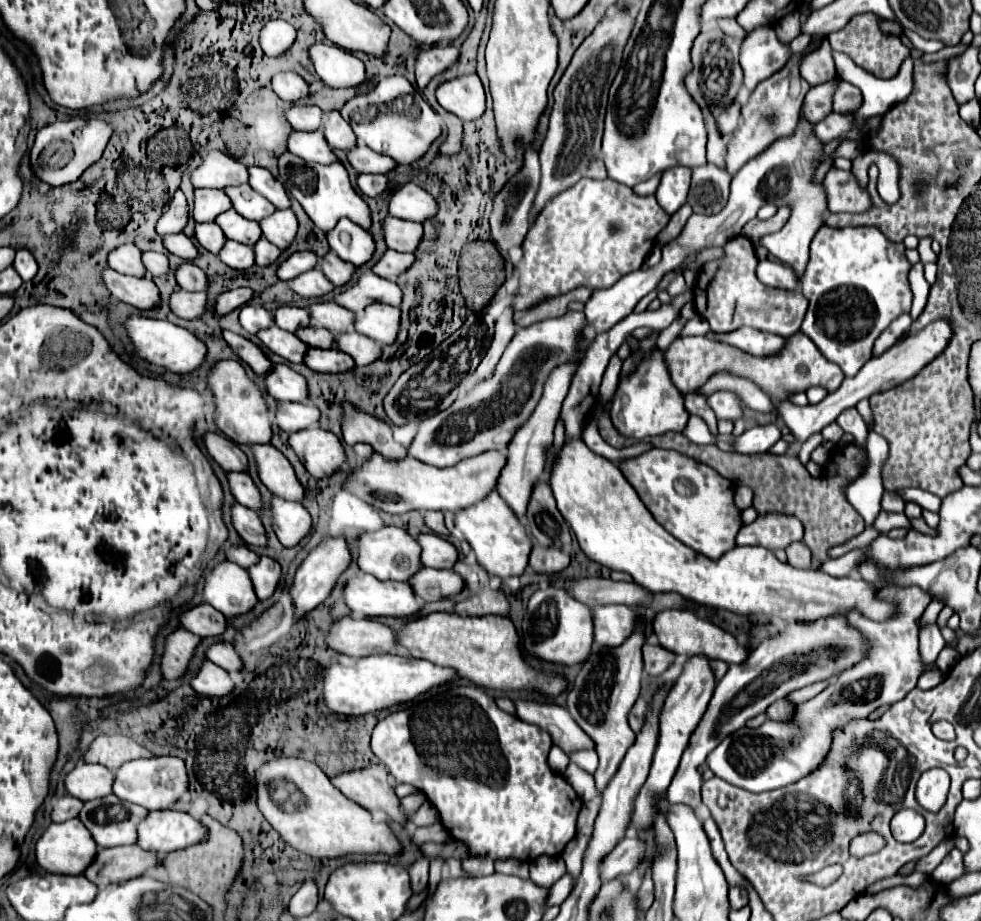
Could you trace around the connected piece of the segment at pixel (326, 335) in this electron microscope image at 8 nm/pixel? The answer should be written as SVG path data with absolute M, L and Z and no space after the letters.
M306 327L306 329L298 329L296 335L308 343L310 347L318 347L318 349L332 349L334 347L334 335L328 329L322 327Z

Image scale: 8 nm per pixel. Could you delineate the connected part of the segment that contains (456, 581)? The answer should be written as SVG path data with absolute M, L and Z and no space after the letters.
M424 567L420 573L416 573L410 579L410 585L422 601L440 601L440 599L450 599L462 593L466 589L464 579L456 571L448 569L430 569Z

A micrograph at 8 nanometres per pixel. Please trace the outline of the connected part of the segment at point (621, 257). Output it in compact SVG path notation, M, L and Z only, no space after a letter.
M610 179L578 181L578 185L554 197L544 207L544 211L538 215L534 225L530 227L526 241L524 241L524 257L518 263L520 287L518 287L518 297L514 297L512 301L514 309L516 311L528 309L530 305L546 297L566 293L580 285L586 285L590 289L612 287L618 279L642 267L644 257L652 249L656 235L662 231L664 225L668 225L668 221L670 221L670 215L658 205L654 195L640 197L634 193L634 189L620 185L616 181L610 181Z

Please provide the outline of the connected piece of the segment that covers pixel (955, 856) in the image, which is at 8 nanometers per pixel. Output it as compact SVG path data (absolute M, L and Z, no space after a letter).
M956 847L944 857L944 861L932 873L932 877L938 883L942 883L942 885L948 885L948 883L952 883L954 879L958 879L962 875L964 875L964 869L962 869L962 853Z

